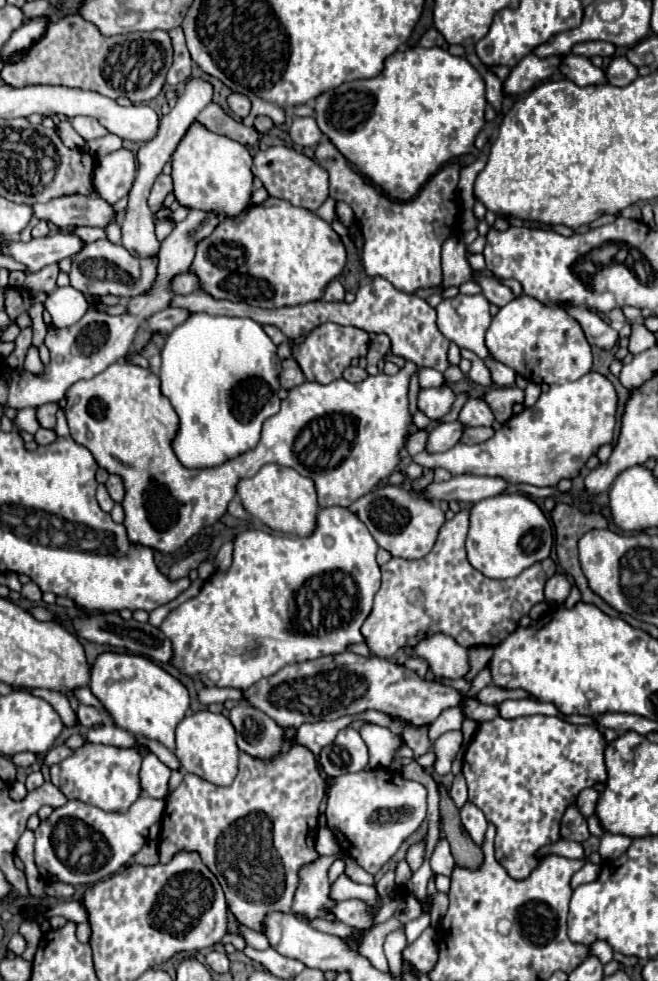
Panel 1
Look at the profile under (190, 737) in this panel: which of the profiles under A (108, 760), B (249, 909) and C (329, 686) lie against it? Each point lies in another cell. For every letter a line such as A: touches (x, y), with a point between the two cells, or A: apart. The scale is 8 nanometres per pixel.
A: apart
B: touches (210, 781)
C: apart

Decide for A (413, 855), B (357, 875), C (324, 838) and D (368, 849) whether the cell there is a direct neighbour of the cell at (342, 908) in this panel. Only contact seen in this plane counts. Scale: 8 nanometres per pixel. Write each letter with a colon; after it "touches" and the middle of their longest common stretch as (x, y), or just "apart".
A: apart
B: apart
C: apart
D: apart

